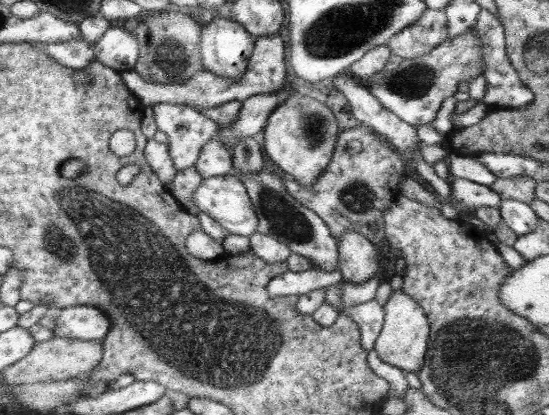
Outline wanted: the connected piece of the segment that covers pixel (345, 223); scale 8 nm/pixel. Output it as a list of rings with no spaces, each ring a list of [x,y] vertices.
[[[361,125],[339,132],[332,160],[313,186],[298,184],[287,173],[279,172],[277,176],[291,196],[319,215],[338,242],[346,230],[354,230],[375,245],[386,237],[384,216],[391,201],[399,193],[398,182],[406,176],[406,165],[399,152],[369,127]]]

